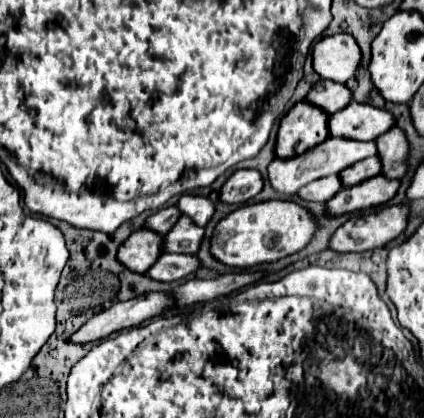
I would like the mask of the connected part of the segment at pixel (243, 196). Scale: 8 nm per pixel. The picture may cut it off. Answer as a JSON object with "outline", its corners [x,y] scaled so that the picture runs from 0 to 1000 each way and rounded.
{"outline":[[[557,407],[538,435],[524,445],[524,464],[519,474],[533,488],[580,488],[590,483],[613,455],[623,450],[623,431],[618,416],[608,407]]]}

